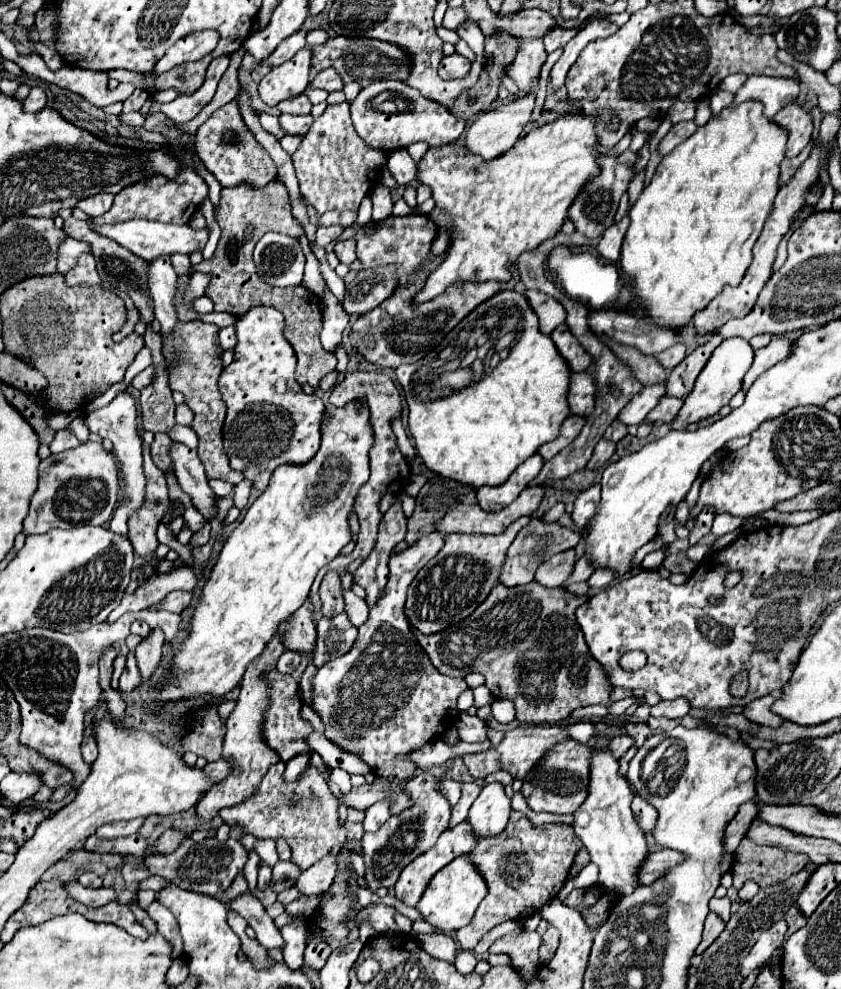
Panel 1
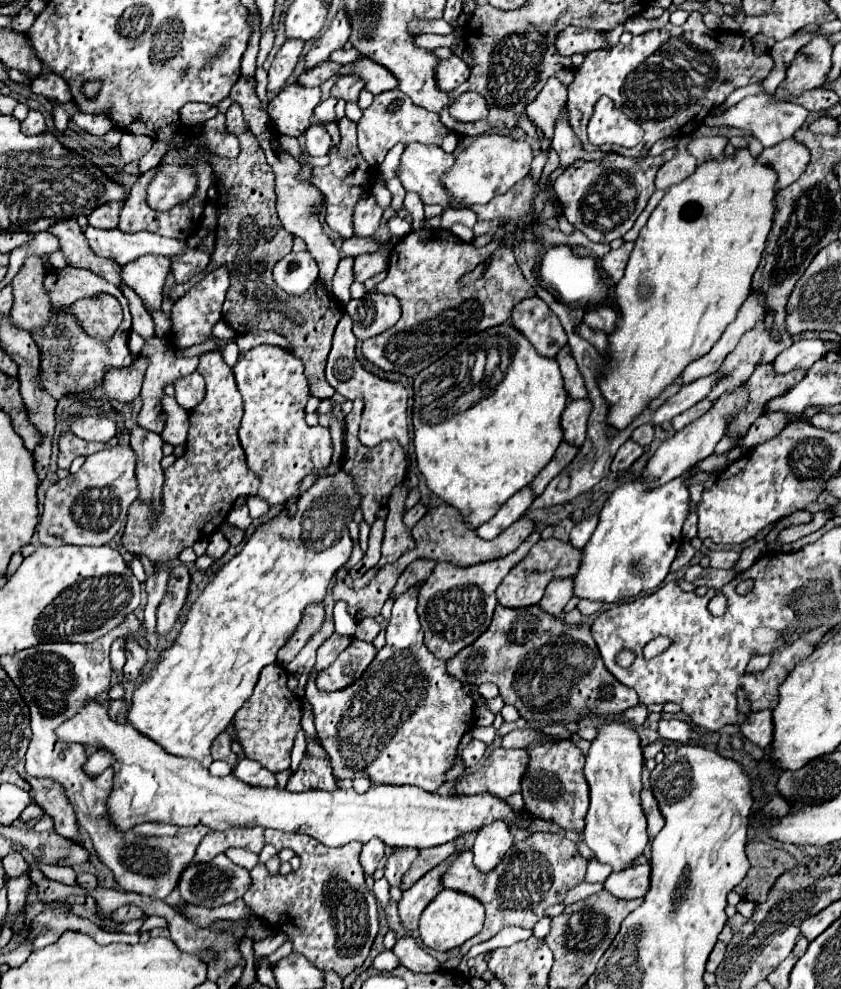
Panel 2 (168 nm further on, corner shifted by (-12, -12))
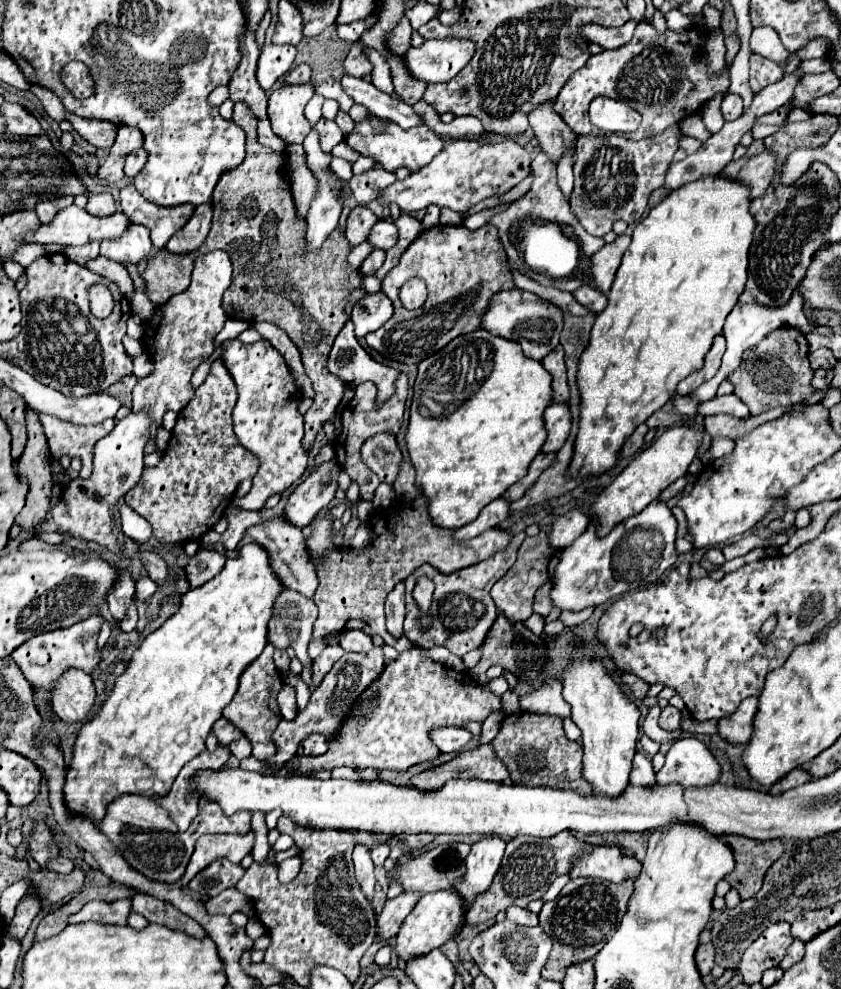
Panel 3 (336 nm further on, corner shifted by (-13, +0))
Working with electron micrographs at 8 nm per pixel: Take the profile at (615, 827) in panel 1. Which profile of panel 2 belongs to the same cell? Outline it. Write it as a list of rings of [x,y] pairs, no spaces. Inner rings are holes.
[[[619,722],[601,724],[599,736],[591,742],[585,762],[585,778],[591,790],[591,806],[585,818],[583,840],[601,864],[609,864],[615,872],[631,868],[643,856],[649,844],[647,820],[641,808],[641,768],[643,754],[635,728]]]

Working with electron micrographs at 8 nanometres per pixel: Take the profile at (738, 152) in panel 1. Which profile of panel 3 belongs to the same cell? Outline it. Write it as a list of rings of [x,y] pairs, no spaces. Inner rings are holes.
[[[702,178],[696,182],[686,184],[680,190],[670,192],[656,208],[650,210],[650,214],[634,228],[632,234],[632,242],[628,246],[628,250],[624,252],[622,264],[618,268],[616,280],[608,292],[608,306],[604,308],[604,312],[600,312],[596,316],[594,328],[590,332],[590,340],[586,346],[586,352],[580,356],[578,362],[578,390],[580,390],[580,420],[578,420],[578,434],[574,438],[574,454],[572,454],[572,464],[568,468],[568,476],[570,478],[592,478],[592,476],[600,476],[608,470],[612,470],[618,460],[620,460],[620,448],[624,446],[624,440],[628,440],[628,436],[636,430],[636,426],[640,426],[642,422],[646,422],[656,410],[660,410],[676,392],[676,386],[680,380],[684,380],[686,376],[690,376],[692,372],[698,372],[704,364],[704,356],[710,350],[714,338],[722,332],[724,320],[726,316],[732,312],[732,308],[738,302],[738,296],[744,290],[746,284],[746,268],[748,268],[748,248],[752,242],[752,234],[754,234],[754,218],[748,212],[750,208],[750,198],[748,198],[748,188],[740,182],[734,180],[726,180],[726,178]]]

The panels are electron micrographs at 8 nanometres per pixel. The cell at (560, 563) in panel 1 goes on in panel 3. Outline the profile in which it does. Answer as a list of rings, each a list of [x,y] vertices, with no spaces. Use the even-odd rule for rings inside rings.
[[[546,582],[534,596],[534,604],[532,604],[534,614],[546,618],[548,612],[552,610],[552,602],[550,602],[550,582]]]

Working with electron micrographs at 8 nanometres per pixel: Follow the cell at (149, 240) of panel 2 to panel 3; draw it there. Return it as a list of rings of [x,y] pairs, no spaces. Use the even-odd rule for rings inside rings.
[[[68,206],[68,208],[62,208],[60,212],[56,212],[56,216],[52,218],[52,222],[48,224],[40,224],[40,228],[32,230],[32,232],[26,232],[24,234],[24,244],[60,244],[60,246],[78,246],[78,244],[88,244],[90,240],[106,240],[106,238],[118,238],[126,228],[128,228],[130,220],[122,214],[122,212],[116,212],[108,218],[96,218],[96,216],[90,216],[86,210],[78,208],[78,206]]]

